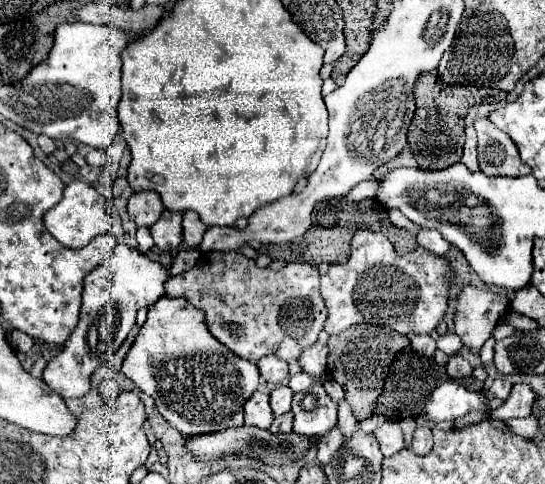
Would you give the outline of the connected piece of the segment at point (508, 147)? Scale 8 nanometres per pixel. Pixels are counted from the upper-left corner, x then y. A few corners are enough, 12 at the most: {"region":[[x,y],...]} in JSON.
{"region":[[477,119],[479,167],[489,177],[529,175],[515,143]]}

